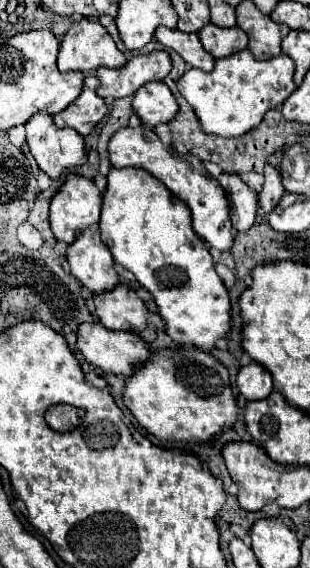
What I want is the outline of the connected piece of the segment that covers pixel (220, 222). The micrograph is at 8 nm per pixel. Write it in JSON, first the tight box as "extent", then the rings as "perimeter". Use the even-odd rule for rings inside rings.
{"extent":[108,127,234,251],"perimeter":[[[124,127],[122,131],[116,131],[112,135],[110,143],[108,143],[108,155],[110,155],[112,167],[140,167],[140,169],[146,169],[158,181],[162,181],[170,189],[172,195],[182,199],[192,211],[192,229],[210,247],[214,247],[218,251],[228,251],[232,247],[234,237],[232,237],[232,223],[230,223],[230,217],[228,217],[226,193],[222,191],[222,187],[216,179],[212,179],[208,173],[202,173],[202,171],[194,169],[194,167],[198,167],[196,163],[200,163],[196,157],[190,157],[190,159],[184,159],[184,161],[178,159],[174,149],[164,145],[156,137],[156,133],[152,129],[146,129],[146,127],[138,127],[138,129]]]}

